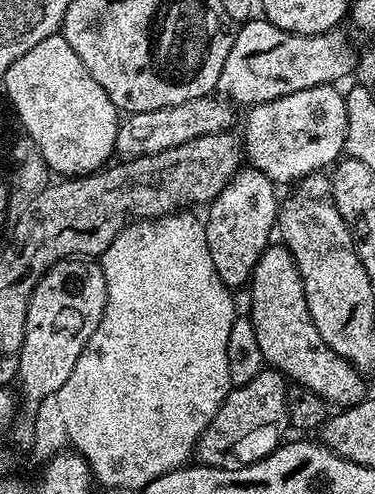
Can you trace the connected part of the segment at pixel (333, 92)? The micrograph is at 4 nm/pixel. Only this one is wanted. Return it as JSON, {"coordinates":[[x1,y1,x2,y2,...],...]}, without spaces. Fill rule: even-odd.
{"coordinates":[[332,84,312,86,308,90,296,90,296,94,288,94,276,98,272,102,253,105,246,116,246,132,244,131,244,156,249,167,260,170,275,185,293,185,305,176,313,176,329,169,343,155,348,134,348,110,346,98]]}

